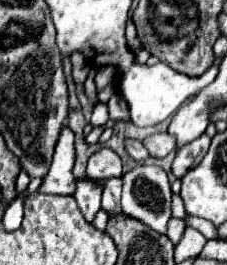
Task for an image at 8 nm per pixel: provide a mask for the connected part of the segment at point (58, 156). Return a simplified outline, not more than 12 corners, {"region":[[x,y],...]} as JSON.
{"region":[[61,127],[51,167],[37,193],[73,195],[73,131]]}

